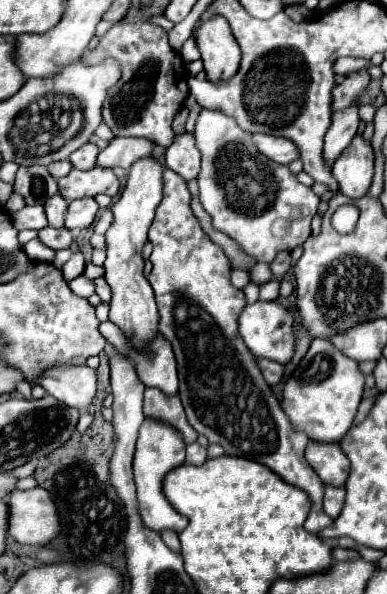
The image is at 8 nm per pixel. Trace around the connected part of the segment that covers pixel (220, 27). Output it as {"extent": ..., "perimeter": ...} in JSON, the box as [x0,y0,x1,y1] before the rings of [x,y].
{"extent":[195,16,241,82],"perimeter":[[[221,16],[207,20],[195,32],[195,38],[209,82],[229,80],[237,74],[241,50],[237,46],[235,36],[231,36],[231,30],[227,28],[227,22],[221,20]]]}

